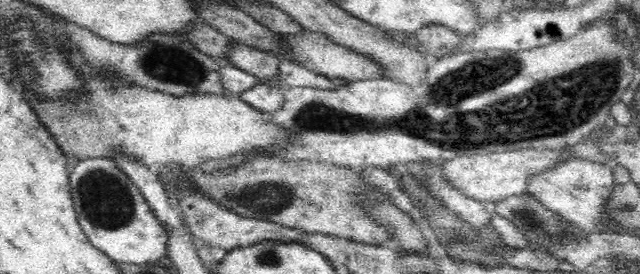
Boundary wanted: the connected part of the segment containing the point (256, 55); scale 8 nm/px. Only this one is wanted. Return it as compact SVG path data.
M233 41L233 45L235 49L229 56L231 59L228 64L239 67L258 78L268 80L271 86L278 86L278 69L282 61L280 58L236 41Z

